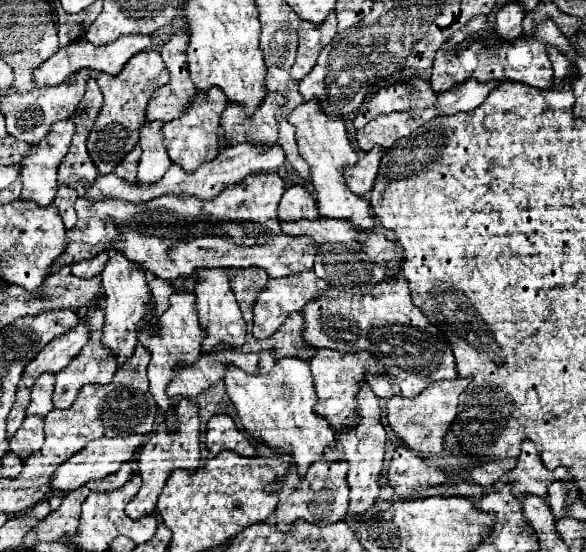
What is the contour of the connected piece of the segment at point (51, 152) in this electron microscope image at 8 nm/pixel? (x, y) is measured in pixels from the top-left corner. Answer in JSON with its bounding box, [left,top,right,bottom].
[20,120,74,206]

